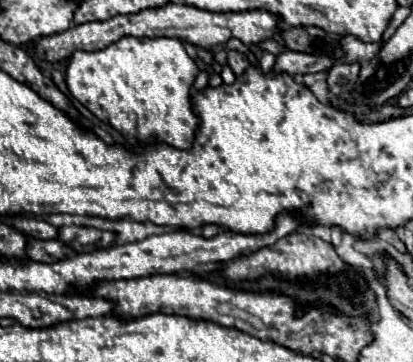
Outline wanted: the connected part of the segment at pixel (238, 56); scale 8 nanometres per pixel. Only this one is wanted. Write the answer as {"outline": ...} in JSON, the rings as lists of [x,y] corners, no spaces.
{"outline":[[[228,51],[228,65],[232,67],[232,71],[234,71],[236,75],[240,75],[240,73],[250,65],[250,61],[248,61],[248,57],[246,57],[244,53]]]}

